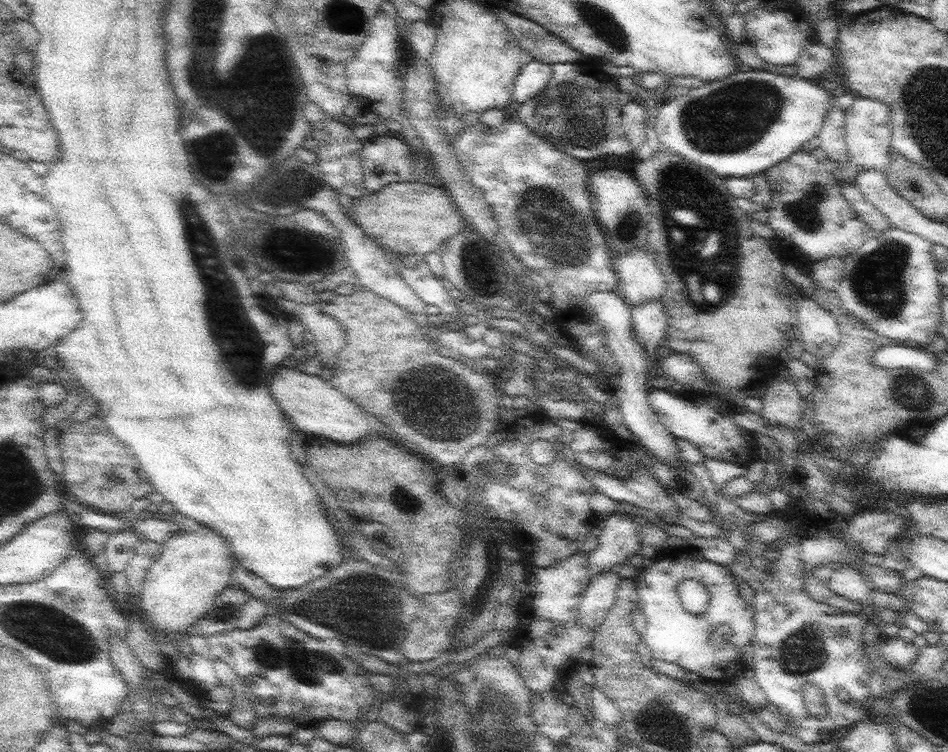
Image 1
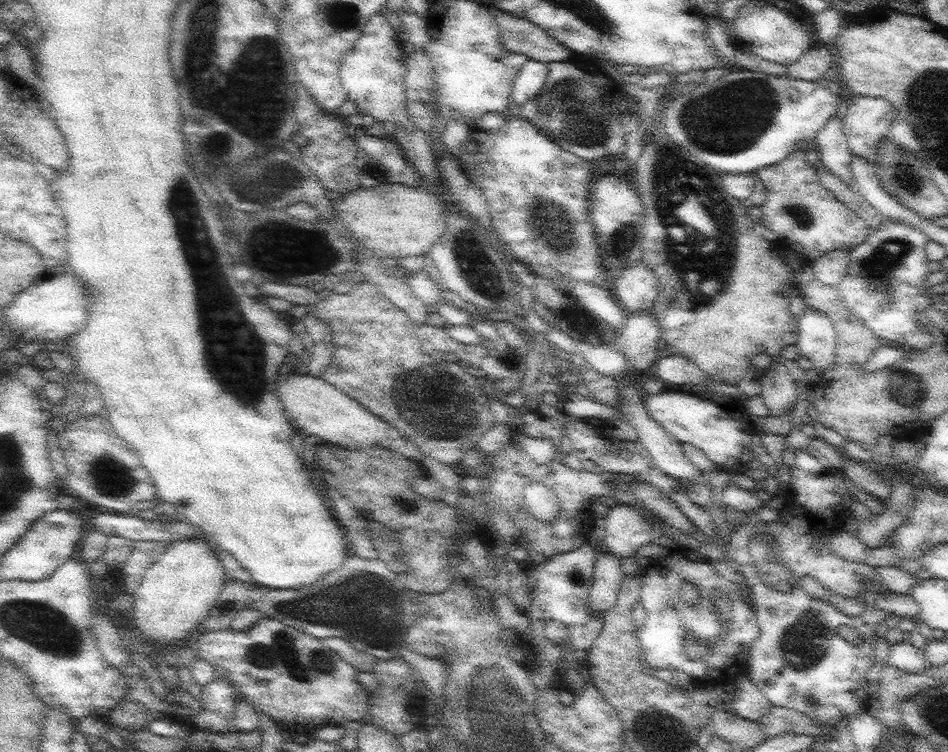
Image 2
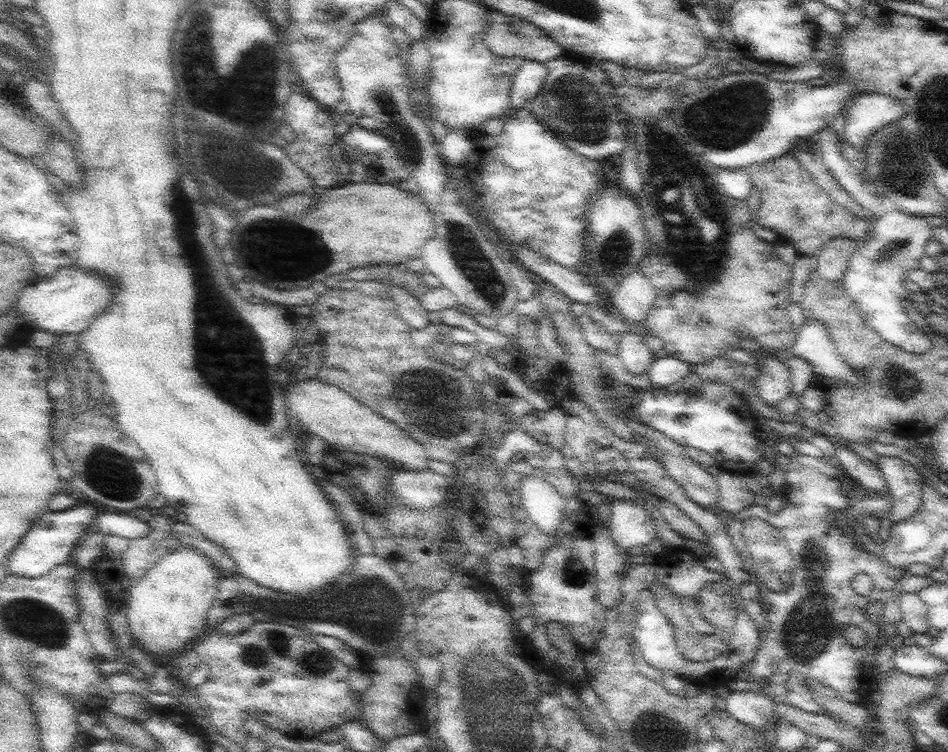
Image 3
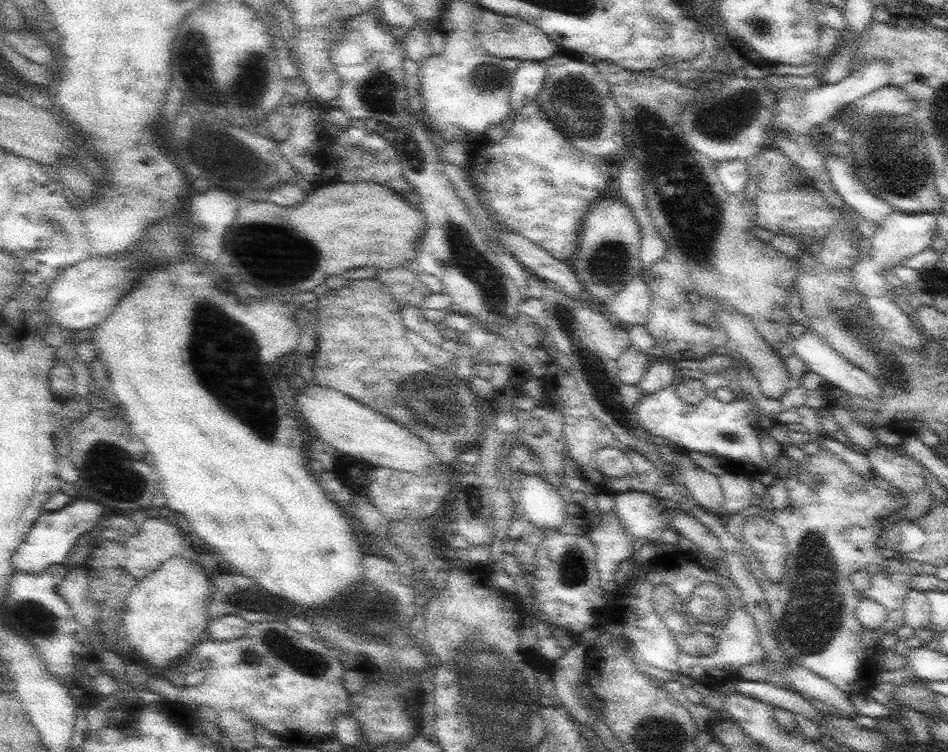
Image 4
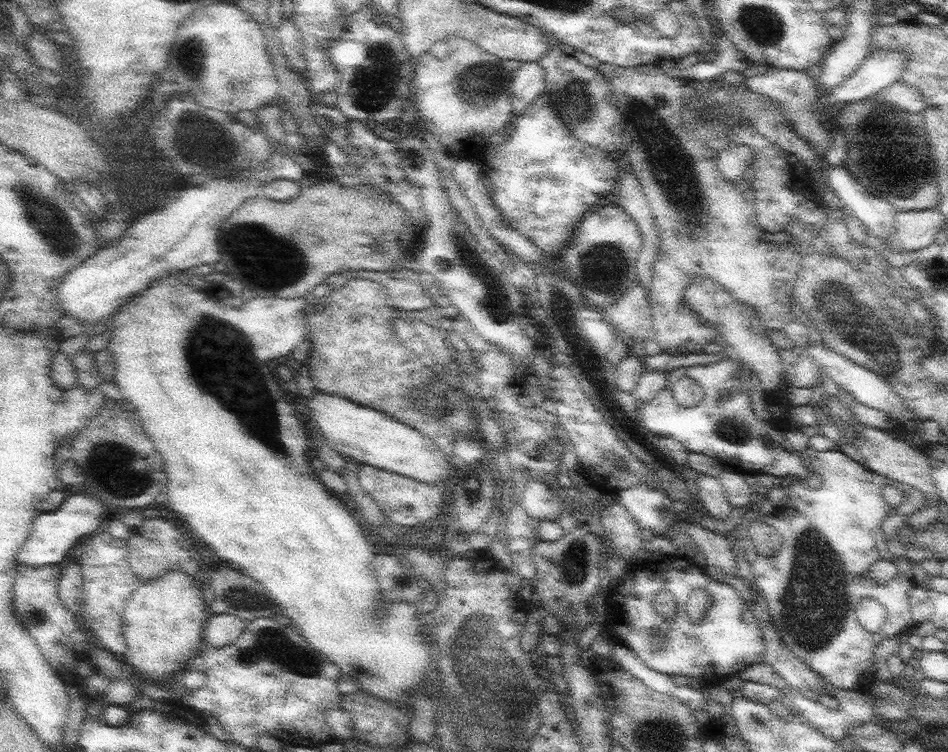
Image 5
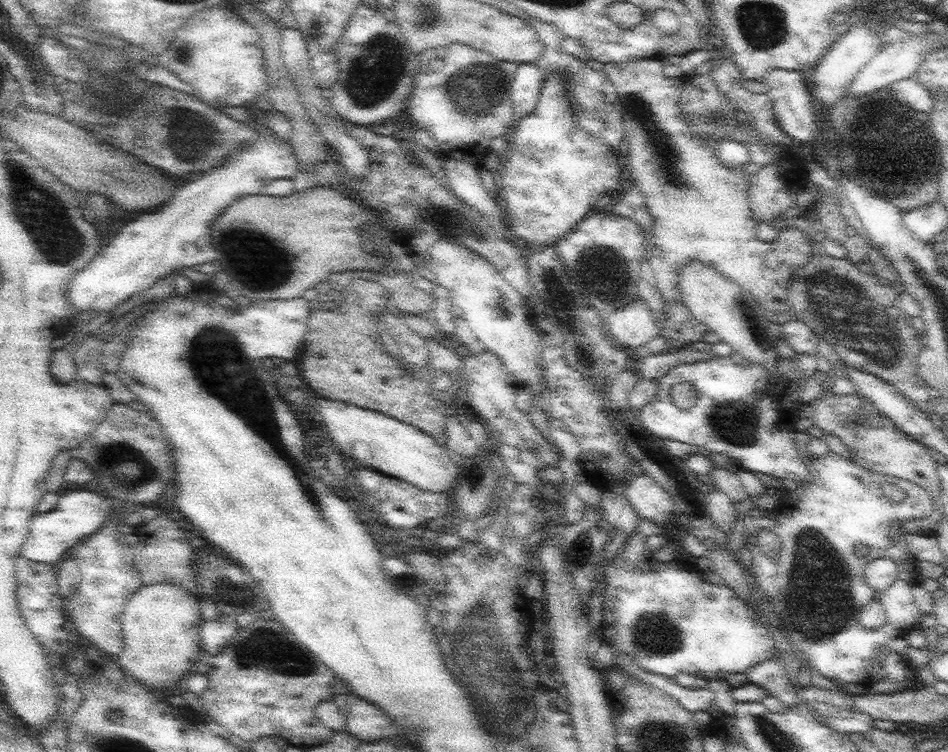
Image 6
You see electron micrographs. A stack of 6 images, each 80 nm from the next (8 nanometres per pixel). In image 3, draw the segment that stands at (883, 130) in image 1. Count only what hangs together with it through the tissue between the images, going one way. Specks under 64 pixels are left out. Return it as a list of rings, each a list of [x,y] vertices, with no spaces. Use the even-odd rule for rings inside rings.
[[[881,92],[862,93],[845,109],[844,139],[855,147],[864,148],[868,136],[904,116],[903,100]]]

